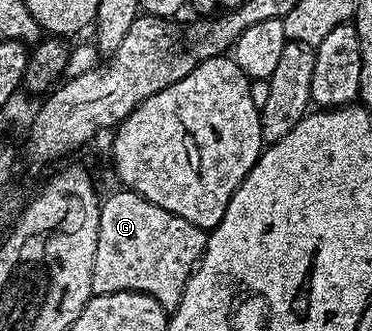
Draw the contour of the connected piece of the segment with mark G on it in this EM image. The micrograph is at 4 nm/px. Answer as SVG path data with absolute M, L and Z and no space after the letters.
M118 190L99 204L92 292L145 293L170 313L181 301L181 293L185 293L185 285L203 255L208 232L185 217L177 217L177 213L169 213L169 209L161 209L161 205L153 205L136 191Z

